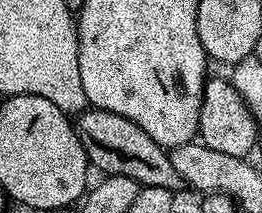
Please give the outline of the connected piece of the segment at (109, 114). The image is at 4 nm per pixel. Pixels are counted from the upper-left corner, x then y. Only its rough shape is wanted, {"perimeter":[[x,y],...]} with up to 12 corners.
{"perimeter":[[86,107],[78,138],[99,174],[183,188],[169,152],[132,119]]}

